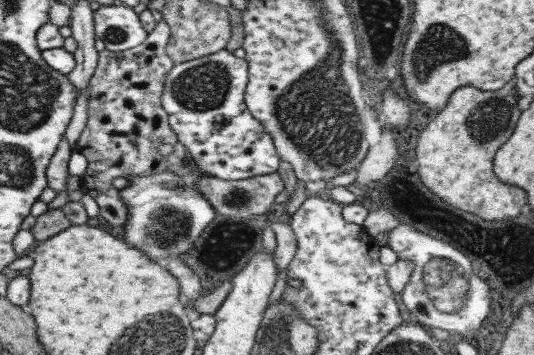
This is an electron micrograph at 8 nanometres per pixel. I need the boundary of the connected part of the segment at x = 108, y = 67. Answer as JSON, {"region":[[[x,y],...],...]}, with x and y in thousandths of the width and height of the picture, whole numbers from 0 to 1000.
{"region":[[[292,45],[288,82],[262,130],[232,144],[202,144],[199,132],[182,144],[182,180],[163,234],[161,346],[139,408],[139,425],[163,448],[152,521],[184,577],[184,611],[225,645],[238,583],[208,518],[213,499],[275,496],[315,479],[339,490],[350,459],[352,431],[318,363],[298,282],[309,211],[326,183],[309,152],[316,107],[315,70]]]}

